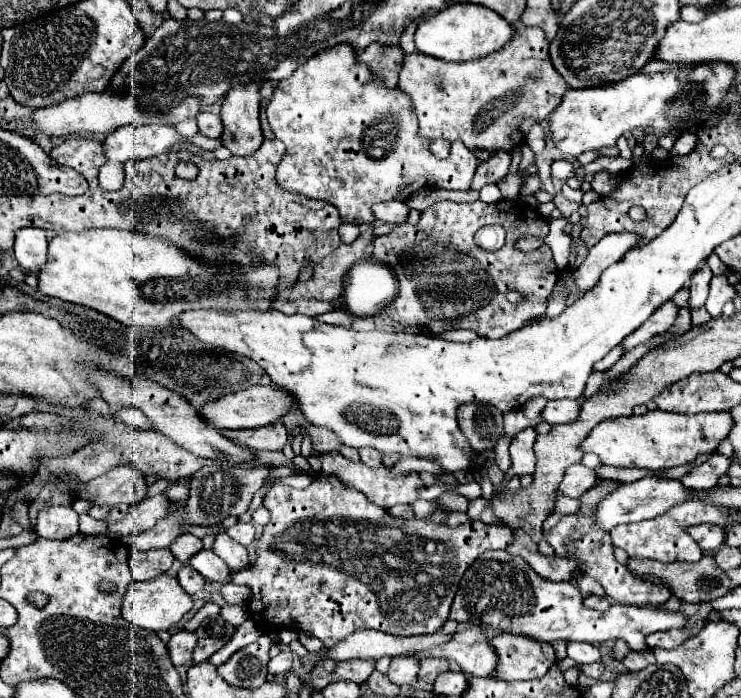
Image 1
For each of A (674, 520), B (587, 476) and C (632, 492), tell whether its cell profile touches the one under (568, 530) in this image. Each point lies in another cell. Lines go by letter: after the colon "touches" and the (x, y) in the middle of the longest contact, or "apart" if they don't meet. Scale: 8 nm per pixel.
A: touches (611, 539)
B: touches (590, 488)
C: touches (596, 511)

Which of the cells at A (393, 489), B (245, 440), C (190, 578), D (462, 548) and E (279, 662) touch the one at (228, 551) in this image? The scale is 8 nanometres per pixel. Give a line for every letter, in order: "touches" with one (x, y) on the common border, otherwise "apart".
A: apart
B: apart
C: apart
D: touches (243, 569)
E: apart

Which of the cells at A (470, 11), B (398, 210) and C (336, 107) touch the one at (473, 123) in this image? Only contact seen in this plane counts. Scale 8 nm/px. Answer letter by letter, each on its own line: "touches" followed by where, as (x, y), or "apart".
A: touches (469, 59)
B: apart
C: touches (414, 113)

